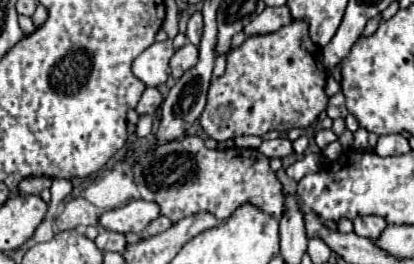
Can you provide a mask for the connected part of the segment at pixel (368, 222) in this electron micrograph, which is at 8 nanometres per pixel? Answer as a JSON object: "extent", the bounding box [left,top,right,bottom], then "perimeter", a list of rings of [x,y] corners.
{"extent":[352,215,386,239],"perimeter":[[[362,215],[356,217],[352,223],[354,223],[354,233],[368,239],[376,239],[378,233],[382,233],[382,229],[386,227],[386,221],[378,215]]]}

